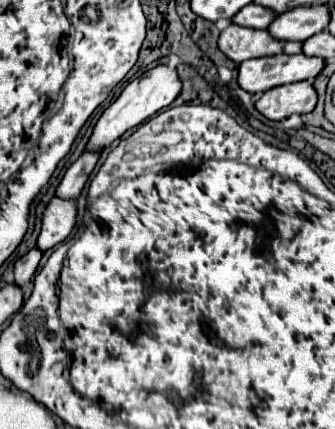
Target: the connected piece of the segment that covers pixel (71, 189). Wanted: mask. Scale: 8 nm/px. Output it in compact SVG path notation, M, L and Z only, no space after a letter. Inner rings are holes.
M83 153L65 173L63 181L57 187L57 197L59 199L77 199L83 191L83 185L89 177L89 173L93 171L95 163L99 159L99 153Z

